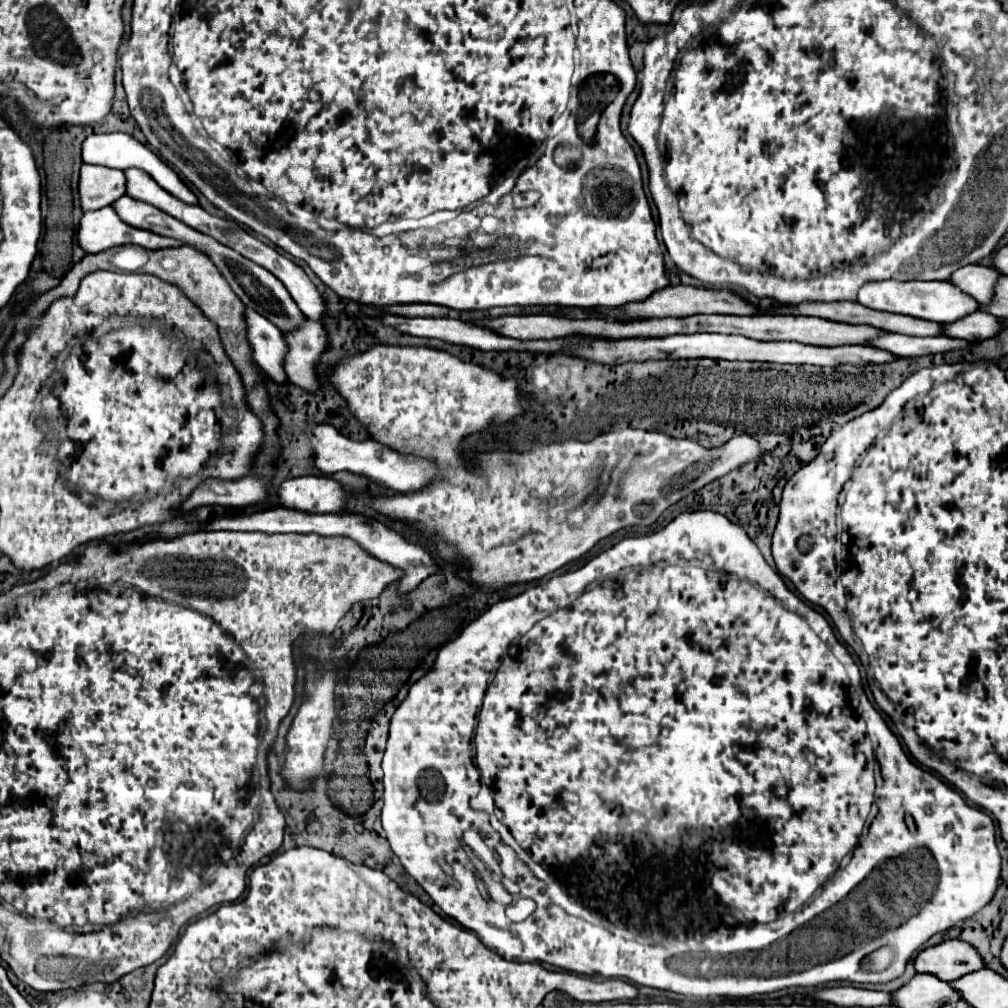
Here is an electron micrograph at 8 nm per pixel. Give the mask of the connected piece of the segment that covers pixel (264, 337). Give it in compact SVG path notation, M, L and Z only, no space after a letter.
M252 308L244 310L248 344L252 348L252 360L278 384L288 382L282 370L282 358L286 356L286 344L282 342L282 332Z

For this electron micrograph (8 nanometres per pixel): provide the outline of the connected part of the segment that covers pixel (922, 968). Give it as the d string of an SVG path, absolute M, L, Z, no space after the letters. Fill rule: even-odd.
M944 940L938 946L922 950L914 958L914 968L918 974L932 974L940 980L952 982L984 968L984 962L970 944L962 940Z

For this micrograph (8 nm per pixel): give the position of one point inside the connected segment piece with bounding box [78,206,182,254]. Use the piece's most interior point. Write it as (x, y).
(101, 229)

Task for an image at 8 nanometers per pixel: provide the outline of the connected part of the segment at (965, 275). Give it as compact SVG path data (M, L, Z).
M970 264L970 266L962 266L956 272L952 272L952 276L948 280L956 288L966 292L968 296L978 300L980 304L988 304L992 300L994 284L998 278L1000 278L1000 274L994 268Z

